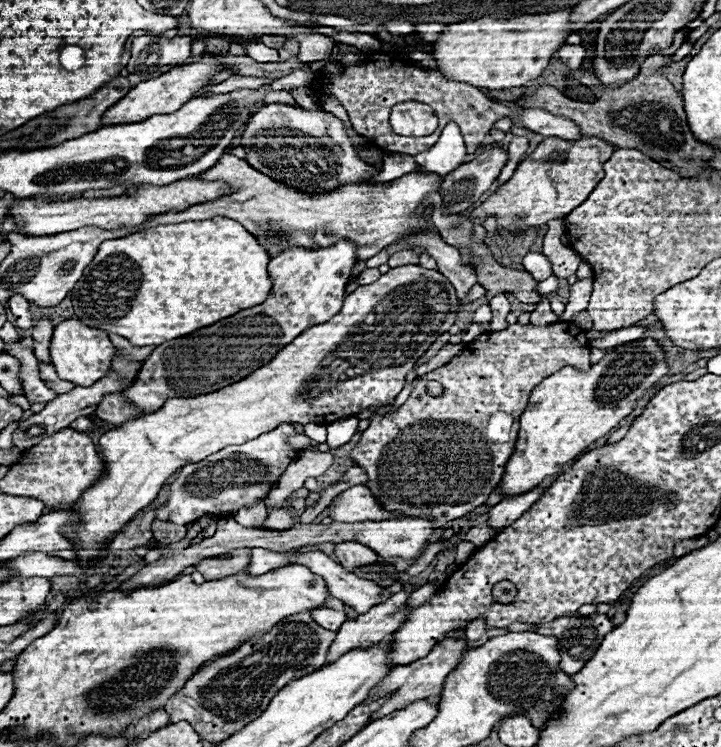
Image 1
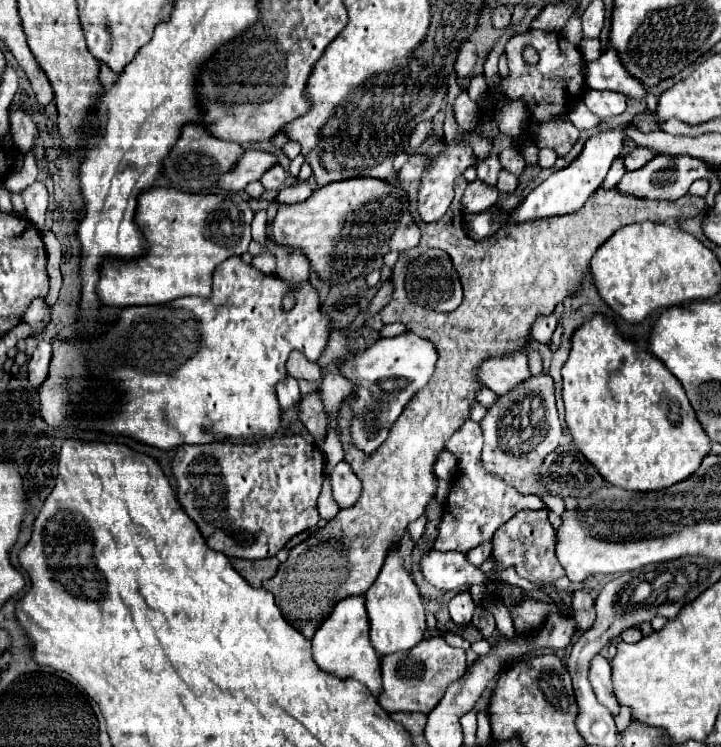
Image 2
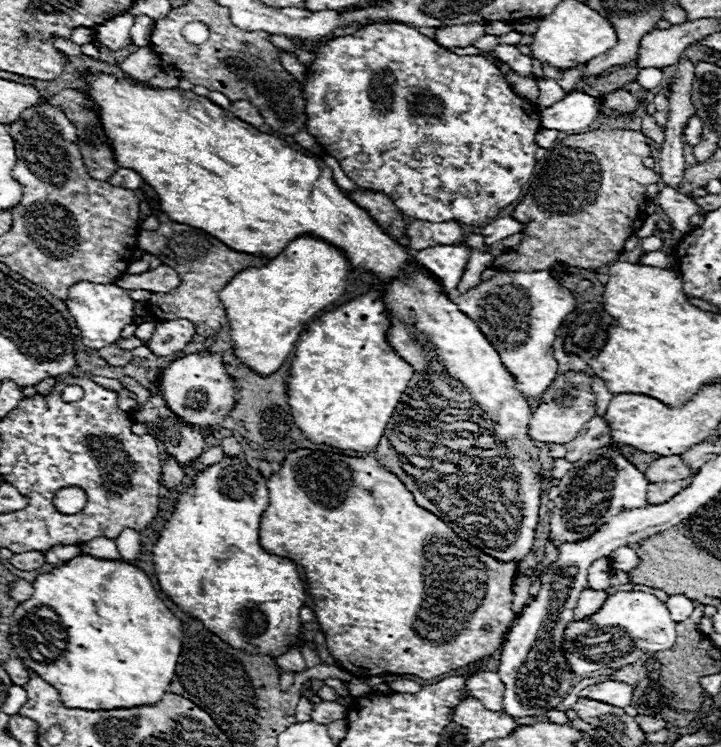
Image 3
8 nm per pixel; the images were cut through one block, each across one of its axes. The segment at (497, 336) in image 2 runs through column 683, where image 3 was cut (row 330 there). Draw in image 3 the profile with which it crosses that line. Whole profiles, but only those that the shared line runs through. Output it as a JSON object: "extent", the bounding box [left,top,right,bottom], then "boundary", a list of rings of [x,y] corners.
{"extent":[138,214,268,338],"boundary":[[[160,214],[160,228],[158,230],[142,230],[138,234],[138,248],[146,250],[148,254],[158,256],[164,264],[172,266],[180,274],[180,288],[166,292],[166,294],[152,294],[150,304],[154,306],[154,314],[158,320],[176,320],[186,318],[194,322],[196,332],[204,338],[218,334],[222,324],[226,322],[226,312],[218,298],[218,292],[244,268],[252,266],[266,266],[268,260],[244,254],[228,248],[214,236],[206,234],[200,228],[192,228],[186,224],[172,222],[166,214]]]}

